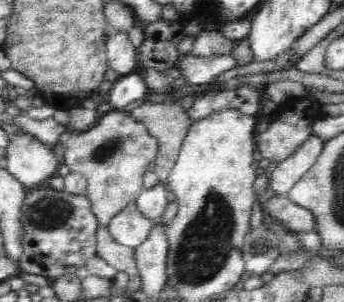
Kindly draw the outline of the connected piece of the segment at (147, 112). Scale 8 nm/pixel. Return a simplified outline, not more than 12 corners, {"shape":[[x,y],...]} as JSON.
{"shape":[[143,101],[127,114],[158,140],[153,170],[165,184],[178,159],[188,112]]}

